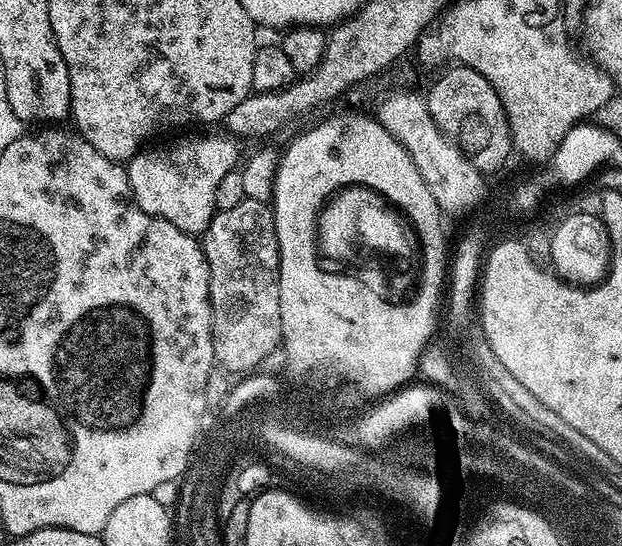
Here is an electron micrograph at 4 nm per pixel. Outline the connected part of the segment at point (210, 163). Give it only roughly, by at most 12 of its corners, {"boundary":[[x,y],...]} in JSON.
{"boundary":[[236,138],[142,149],[129,176],[143,213],[200,236]]}

